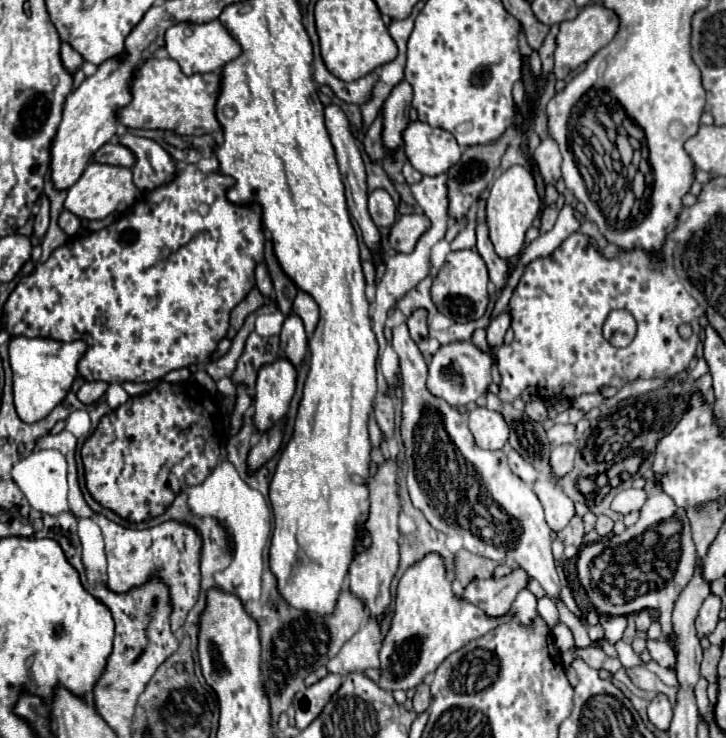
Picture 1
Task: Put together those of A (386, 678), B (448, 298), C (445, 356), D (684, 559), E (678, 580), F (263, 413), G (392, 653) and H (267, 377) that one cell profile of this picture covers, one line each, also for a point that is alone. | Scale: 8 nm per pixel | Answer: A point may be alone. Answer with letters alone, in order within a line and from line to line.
A G
B
C
D E
F H

